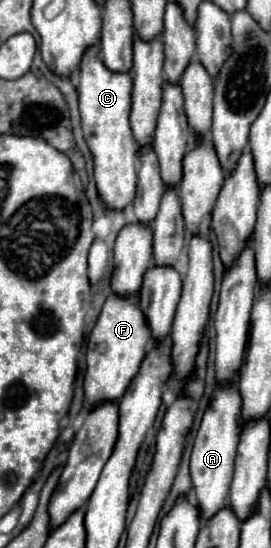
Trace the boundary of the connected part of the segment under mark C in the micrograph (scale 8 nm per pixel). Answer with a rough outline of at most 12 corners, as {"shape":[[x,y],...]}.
{"shape":[[98,48],[80,66],[82,132],[98,196],[124,210],[136,196],[132,76]]}

